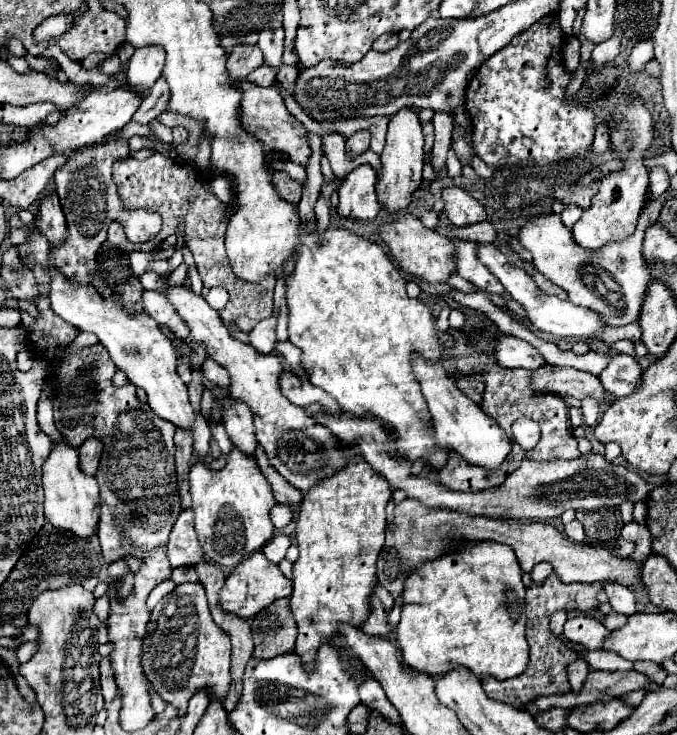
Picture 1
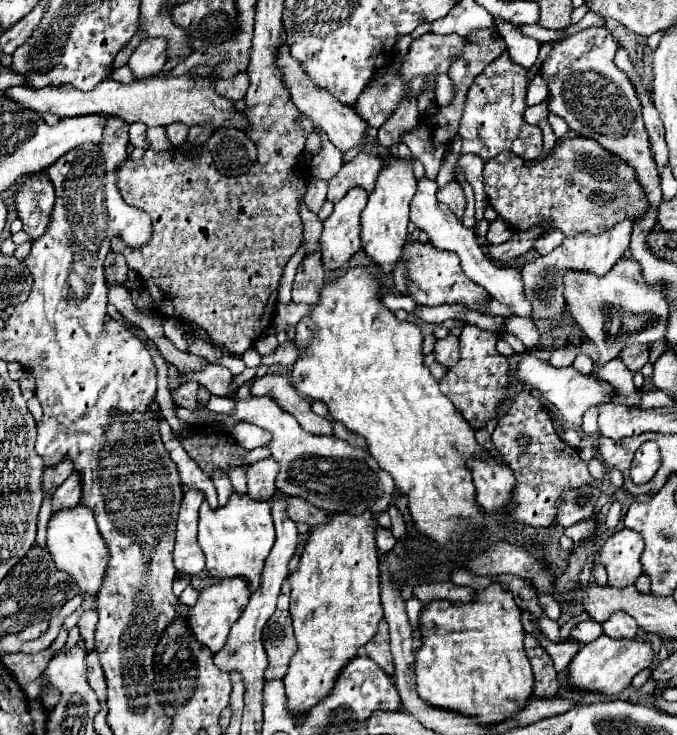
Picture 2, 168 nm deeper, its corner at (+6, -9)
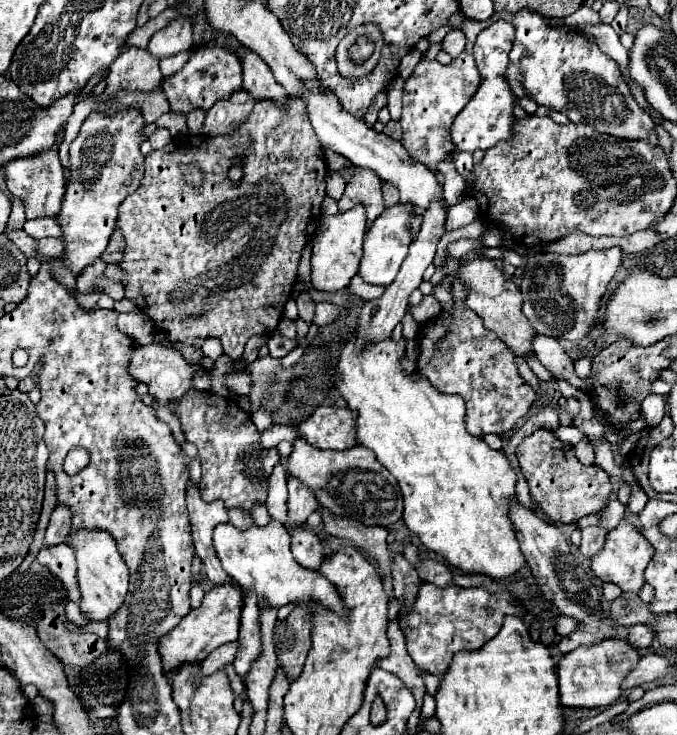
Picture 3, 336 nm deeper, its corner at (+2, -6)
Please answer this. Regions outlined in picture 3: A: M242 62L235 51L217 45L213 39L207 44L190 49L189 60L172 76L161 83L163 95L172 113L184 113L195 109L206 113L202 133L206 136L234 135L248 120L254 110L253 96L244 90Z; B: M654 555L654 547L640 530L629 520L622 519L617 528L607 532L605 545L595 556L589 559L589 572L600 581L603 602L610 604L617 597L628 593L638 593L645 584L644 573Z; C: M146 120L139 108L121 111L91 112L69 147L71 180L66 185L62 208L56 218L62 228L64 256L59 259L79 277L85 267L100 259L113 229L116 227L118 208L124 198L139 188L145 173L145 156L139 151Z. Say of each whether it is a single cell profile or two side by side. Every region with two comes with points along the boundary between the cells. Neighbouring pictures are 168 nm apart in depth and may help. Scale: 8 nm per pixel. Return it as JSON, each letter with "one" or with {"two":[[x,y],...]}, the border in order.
{"A":{"two":[[243,90],[238,89],[228,98],[218,99],[205,112]]},"B":{"two":[[600,584],[602,582],[612,582],[623,593]]},"C":"one"}

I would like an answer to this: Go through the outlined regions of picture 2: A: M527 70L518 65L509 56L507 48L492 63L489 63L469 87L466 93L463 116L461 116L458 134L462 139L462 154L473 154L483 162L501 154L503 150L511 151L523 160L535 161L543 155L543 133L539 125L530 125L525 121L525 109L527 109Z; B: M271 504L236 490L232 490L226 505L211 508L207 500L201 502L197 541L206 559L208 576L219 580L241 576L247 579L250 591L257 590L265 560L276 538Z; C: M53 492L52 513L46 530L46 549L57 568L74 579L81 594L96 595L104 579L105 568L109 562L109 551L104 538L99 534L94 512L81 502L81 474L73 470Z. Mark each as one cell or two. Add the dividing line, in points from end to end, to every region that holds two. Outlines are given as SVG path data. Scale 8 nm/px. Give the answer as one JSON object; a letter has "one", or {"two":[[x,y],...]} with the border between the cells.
{"A":"one","B":"one","C":{"two":[[80,502],[66,506],[52,510]]}}

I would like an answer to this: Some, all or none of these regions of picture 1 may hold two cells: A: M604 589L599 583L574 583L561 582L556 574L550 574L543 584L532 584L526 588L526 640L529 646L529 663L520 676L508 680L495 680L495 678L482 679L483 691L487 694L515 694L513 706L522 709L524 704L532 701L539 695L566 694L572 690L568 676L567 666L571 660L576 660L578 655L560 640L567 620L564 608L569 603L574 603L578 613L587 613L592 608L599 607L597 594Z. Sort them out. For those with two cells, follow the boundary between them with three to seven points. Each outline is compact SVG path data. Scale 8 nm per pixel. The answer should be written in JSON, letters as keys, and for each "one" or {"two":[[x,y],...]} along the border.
{"A":{"two":[[563,611],[555,611],[548,620],[548,628],[558,638]]}}

